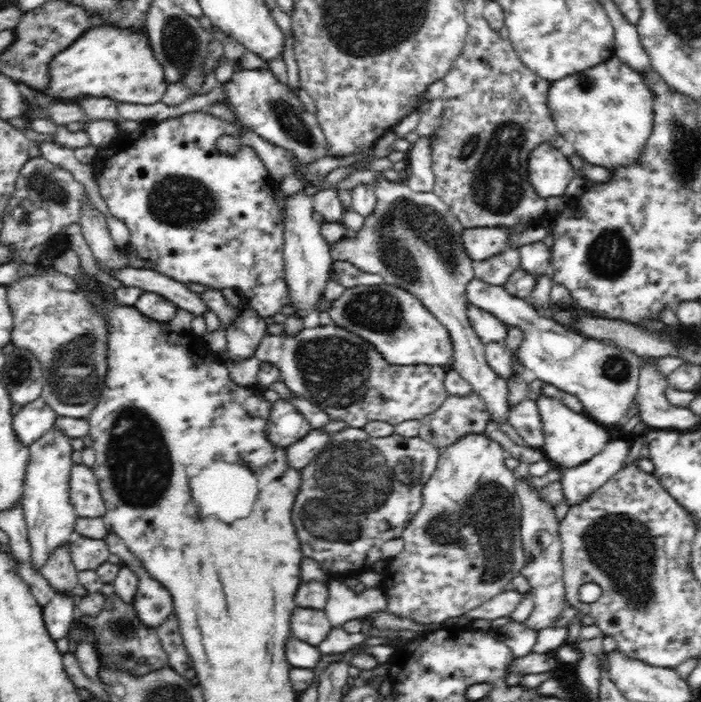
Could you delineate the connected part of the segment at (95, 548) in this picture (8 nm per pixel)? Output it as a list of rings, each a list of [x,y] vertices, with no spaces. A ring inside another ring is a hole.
[[[83,536],[74,537],[68,547],[70,558],[79,571],[96,570],[108,560],[111,553],[104,540],[92,540]]]

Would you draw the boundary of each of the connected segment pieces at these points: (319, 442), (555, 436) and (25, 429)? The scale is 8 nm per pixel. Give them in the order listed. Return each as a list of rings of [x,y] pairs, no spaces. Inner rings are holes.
[[[312,428],[304,438],[294,442],[286,449],[289,463],[300,472],[314,462],[316,455],[326,446],[332,434],[326,433],[322,428]]]
[[[540,395],[535,401],[542,419],[544,433],[544,446],[540,449],[548,456],[550,462],[572,469],[578,464],[583,465],[586,460],[591,461],[610,442],[610,434],[602,428],[602,424],[588,417],[585,412],[576,413],[558,399],[545,395]]]
[[[38,397],[34,402],[28,402],[26,406],[21,407],[20,411],[13,416],[12,426],[24,445],[30,446],[42,434],[46,434],[46,430],[50,430],[56,420],[57,414],[51,406]]]

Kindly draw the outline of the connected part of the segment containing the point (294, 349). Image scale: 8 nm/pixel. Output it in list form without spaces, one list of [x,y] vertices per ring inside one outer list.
[[[324,326],[304,328],[296,331],[294,338],[284,336],[263,336],[257,344],[254,356],[263,362],[276,365],[281,380],[294,396],[302,397],[323,410],[329,420],[343,420],[347,427],[364,428],[368,422],[379,420],[392,426],[404,420],[420,420],[434,410],[438,410],[449,392],[444,386],[446,371],[443,367],[432,365],[396,365],[390,363],[375,346],[362,339],[344,326]]]

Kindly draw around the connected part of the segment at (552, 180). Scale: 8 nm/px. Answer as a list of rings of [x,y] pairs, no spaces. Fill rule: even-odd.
[[[549,142],[539,144],[528,159],[529,181],[534,190],[550,202],[560,198],[574,178],[574,169],[568,157]]]

